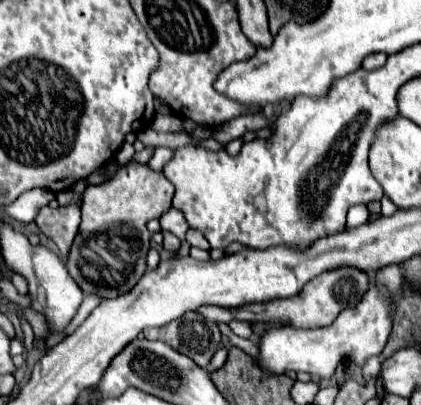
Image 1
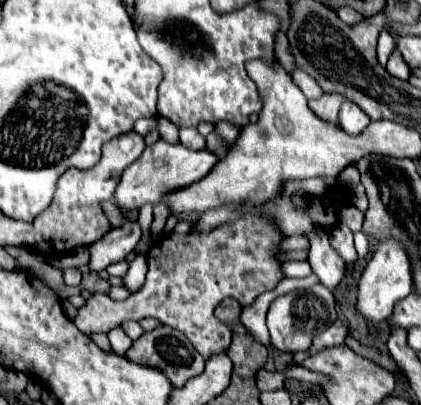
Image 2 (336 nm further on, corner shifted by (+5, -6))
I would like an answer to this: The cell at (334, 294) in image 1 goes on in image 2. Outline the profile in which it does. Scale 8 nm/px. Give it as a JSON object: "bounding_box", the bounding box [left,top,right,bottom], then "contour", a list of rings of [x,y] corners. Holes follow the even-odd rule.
{"bounding_box":[267,285,337,353],"contour":[[[315,285],[307,291],[293,291],[287,295],[277,297],[267,313],[267,329],[271,335],[271,345],[277,351],[285,353],[297,353],[307,351],[311,347],[311,341],[315,335],[323,333],[327,327],[331,327],[337,319],[335,311],[335,299],[323,285]]]}

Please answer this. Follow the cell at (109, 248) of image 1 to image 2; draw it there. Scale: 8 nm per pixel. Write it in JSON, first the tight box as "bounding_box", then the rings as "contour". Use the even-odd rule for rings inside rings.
{"bounding_box":[115,139,217,211],"contour":[[[159,139],[157,143],[145,147],[145,151],[141,153],[141,159],[133,161],[121,177],[121,183],[115,191],[115,199],[119,203],[121,209],[125,211],[135,211],[139,209],[143,203],[159,203],[159,199],[173,189],[181,189],[187,187],[199,179],[203,179],[217,163],[217,155],[203,149],[203,151],[193,151],[187,149],[181,143],[167,143],[163,139]]]}

